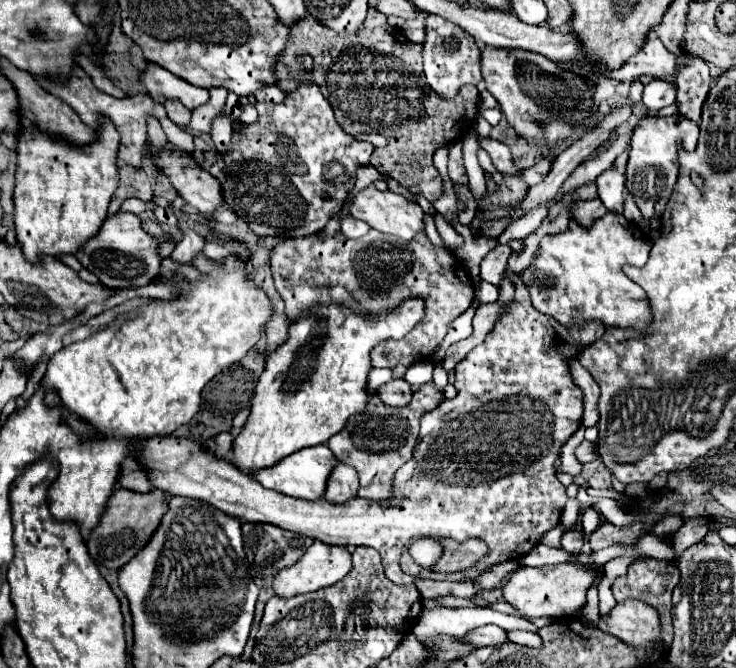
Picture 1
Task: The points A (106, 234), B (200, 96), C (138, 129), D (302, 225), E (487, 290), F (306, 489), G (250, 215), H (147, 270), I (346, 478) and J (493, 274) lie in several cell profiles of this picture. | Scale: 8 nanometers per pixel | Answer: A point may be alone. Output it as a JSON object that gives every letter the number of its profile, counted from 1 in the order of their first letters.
{"A":1,"B":2,"C":3,"D":4,"E":5,"F":6,"G":4,"H":1,"I":7,"J":8}

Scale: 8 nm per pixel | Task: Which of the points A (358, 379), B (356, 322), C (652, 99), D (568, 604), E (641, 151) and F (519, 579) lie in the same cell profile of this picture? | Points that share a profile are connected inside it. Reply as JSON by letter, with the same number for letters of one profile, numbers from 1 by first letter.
{"A":1,"B":1,"C":2,"D":3,"E":4,"F":3}

